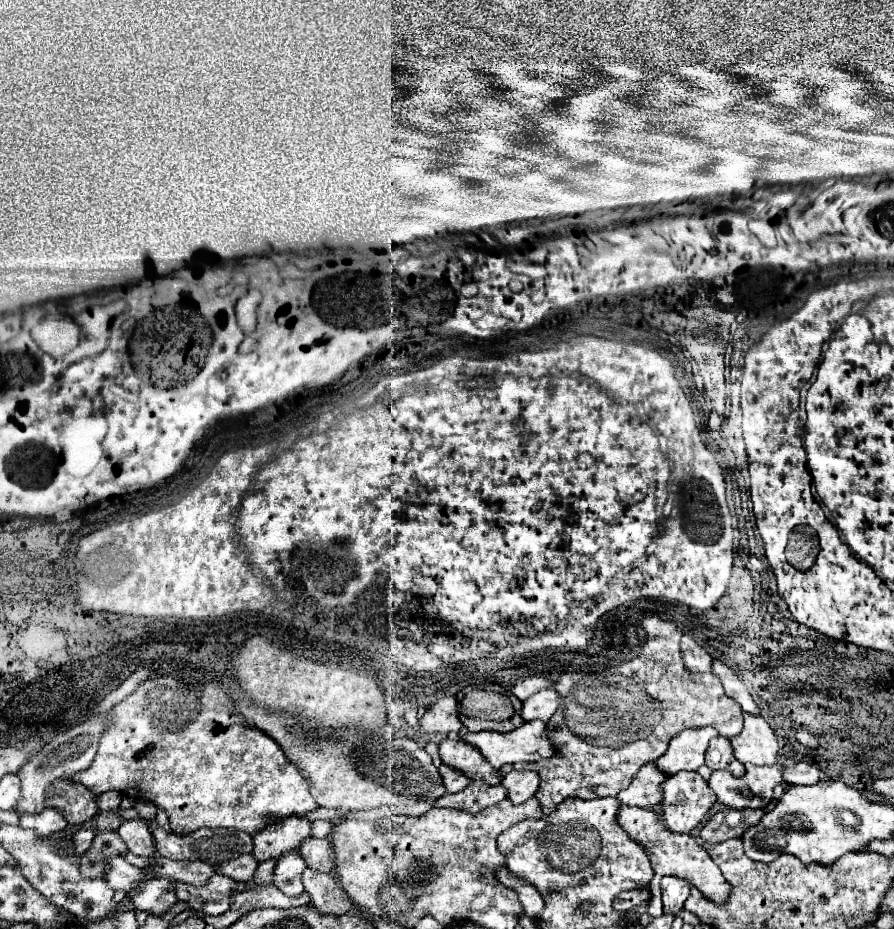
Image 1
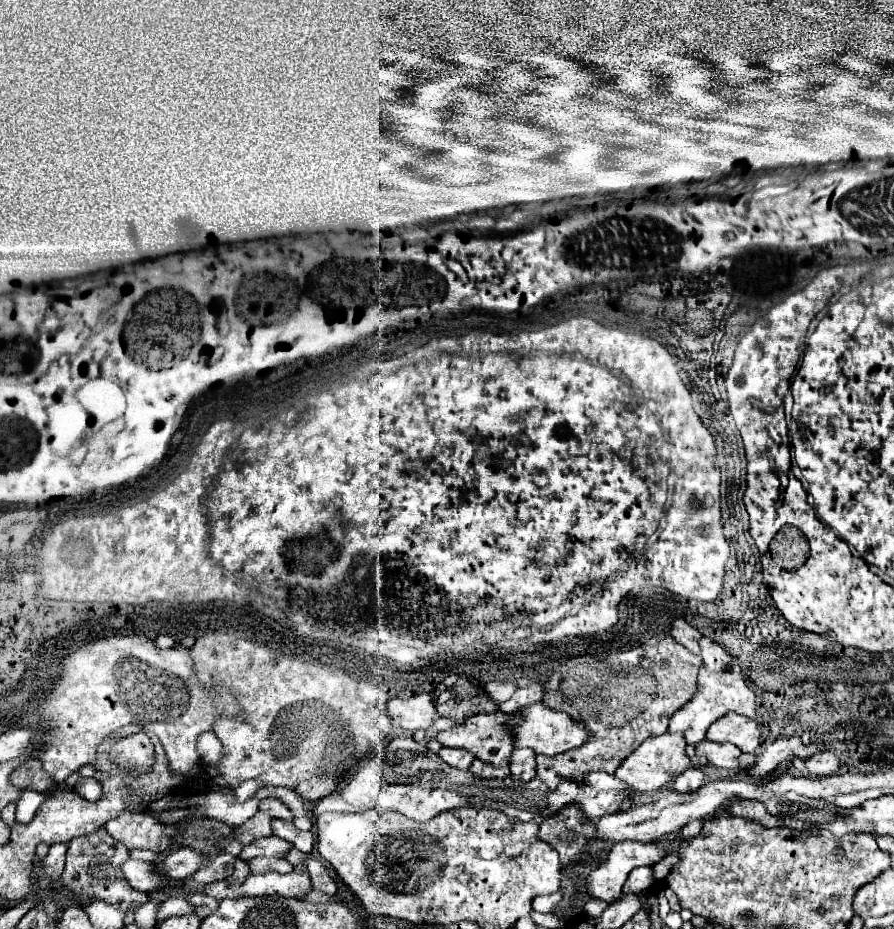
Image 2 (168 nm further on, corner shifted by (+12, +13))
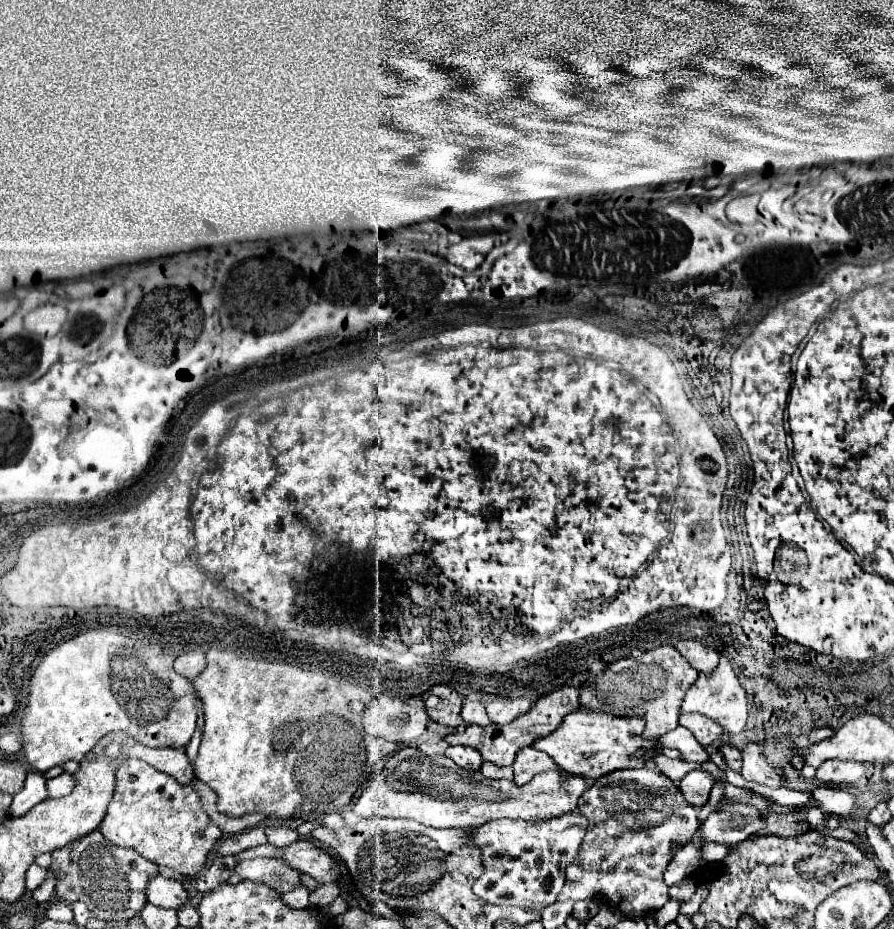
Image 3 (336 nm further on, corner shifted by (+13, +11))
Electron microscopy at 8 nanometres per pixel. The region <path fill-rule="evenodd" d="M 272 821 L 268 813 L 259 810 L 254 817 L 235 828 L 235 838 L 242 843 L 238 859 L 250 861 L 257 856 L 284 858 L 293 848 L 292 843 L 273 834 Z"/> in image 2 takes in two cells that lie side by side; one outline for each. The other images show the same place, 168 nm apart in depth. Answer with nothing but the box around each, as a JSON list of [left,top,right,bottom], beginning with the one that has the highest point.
[[235,810,273,846],[237,834,292,861]]

